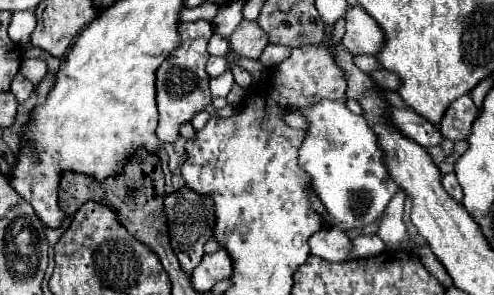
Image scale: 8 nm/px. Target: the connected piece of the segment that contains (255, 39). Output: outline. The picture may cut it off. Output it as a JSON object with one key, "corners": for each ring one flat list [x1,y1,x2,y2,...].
{"corners":[[244,19,230,37,230,47,238,57,258,59,266,45,268,45,268,35,264,35,262,27,256,21]]}

